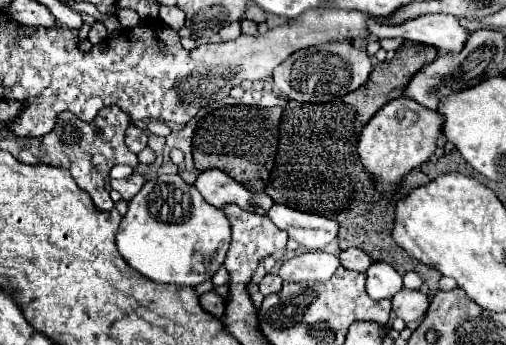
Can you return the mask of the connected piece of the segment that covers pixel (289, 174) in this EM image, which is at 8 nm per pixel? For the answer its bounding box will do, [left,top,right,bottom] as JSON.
[266,41,440,297]

